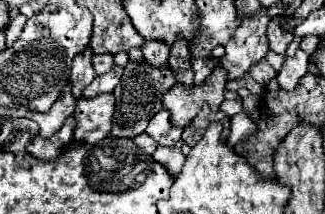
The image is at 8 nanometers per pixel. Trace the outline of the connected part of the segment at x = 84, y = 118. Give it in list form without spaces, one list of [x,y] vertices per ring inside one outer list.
[[[103,93],[93,99],[81,97],[75,109],[75,141],[97,143],[111,133],[113,127],[113,111],[115,111],[115,97],[113,93]]]

